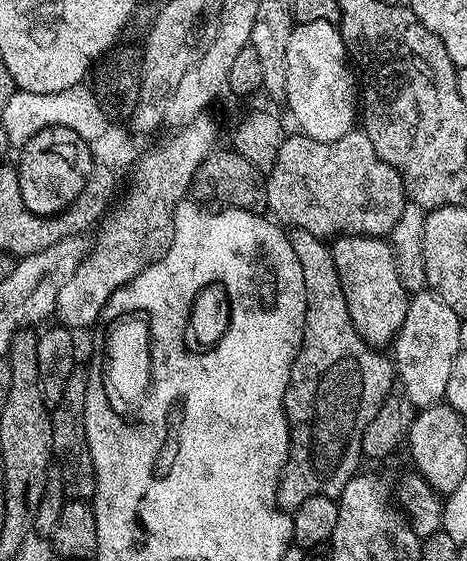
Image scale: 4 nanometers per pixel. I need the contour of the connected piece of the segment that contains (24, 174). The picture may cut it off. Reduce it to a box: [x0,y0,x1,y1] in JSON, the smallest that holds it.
[17,126,93,217]

